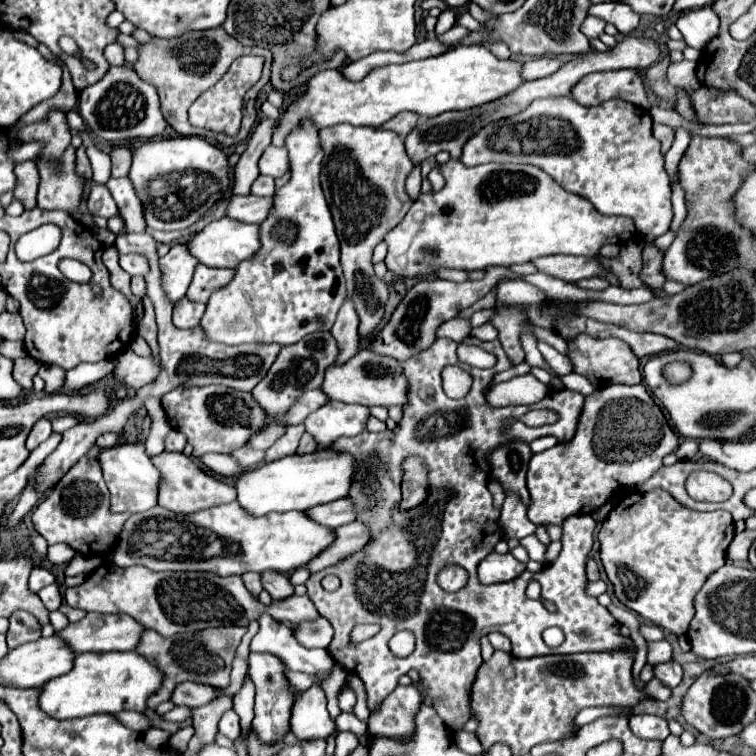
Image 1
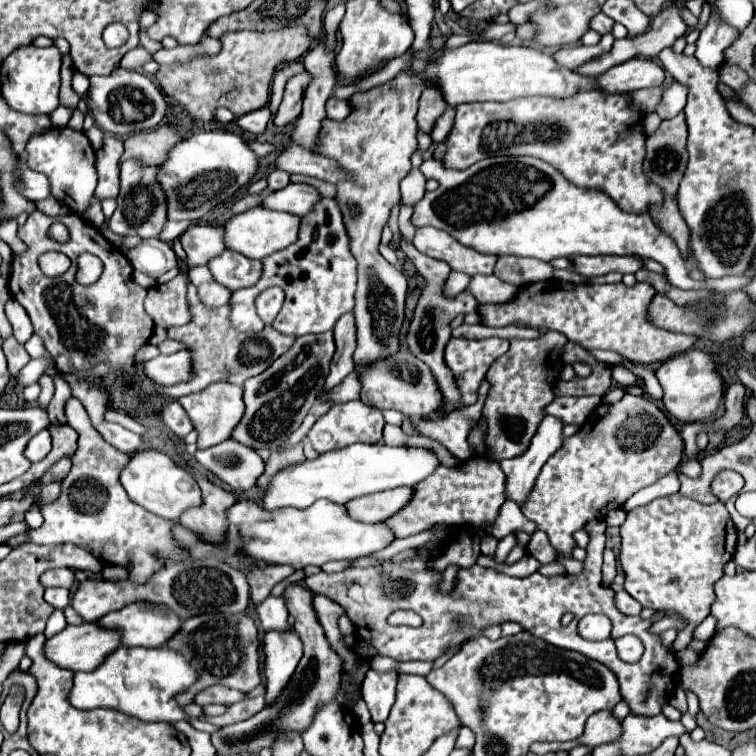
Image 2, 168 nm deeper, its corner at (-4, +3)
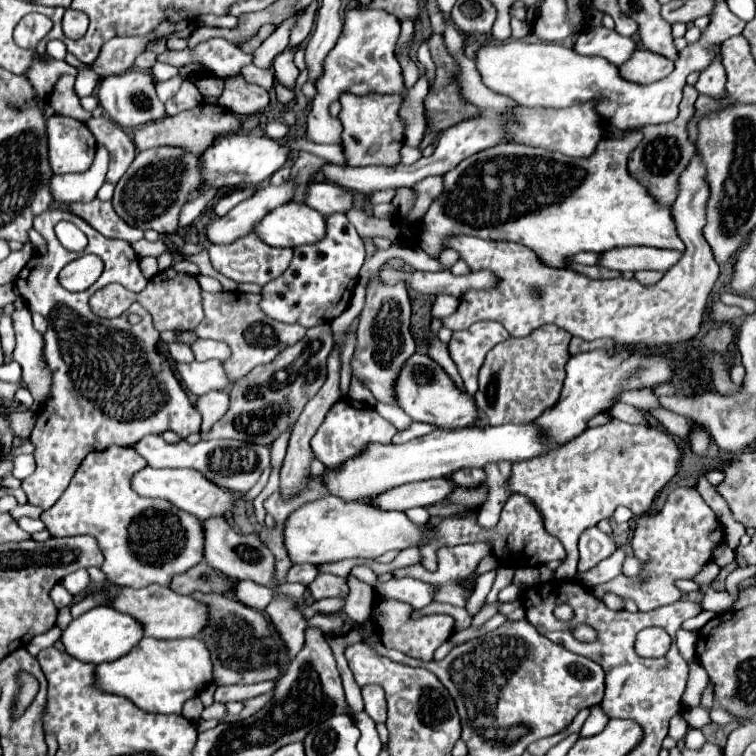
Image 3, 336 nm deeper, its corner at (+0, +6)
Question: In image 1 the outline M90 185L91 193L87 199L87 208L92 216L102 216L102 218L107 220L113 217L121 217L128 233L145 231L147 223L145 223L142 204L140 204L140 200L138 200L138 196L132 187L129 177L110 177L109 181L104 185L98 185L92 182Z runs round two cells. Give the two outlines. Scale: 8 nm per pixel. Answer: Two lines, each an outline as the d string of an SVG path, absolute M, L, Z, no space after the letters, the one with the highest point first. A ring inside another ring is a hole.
M110 177L104 184L115 204L119 209L121 219L123 219L128 233L144 232L147 228L145 223L142 204L132 187L129 177Z
M90 183L91 193L87 199L88 212L92 216L99 216L107 220L113 217L120 217L119 209L115 204L115 200L111 197L109 189L105 185Z

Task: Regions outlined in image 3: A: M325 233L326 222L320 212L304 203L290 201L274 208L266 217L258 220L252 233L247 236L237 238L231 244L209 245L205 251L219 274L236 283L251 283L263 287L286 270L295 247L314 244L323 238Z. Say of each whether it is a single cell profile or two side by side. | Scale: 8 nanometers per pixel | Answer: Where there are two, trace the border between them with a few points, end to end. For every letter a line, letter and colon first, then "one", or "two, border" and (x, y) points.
A: two, border (252, 233), (271, 246), (290, 247), (292, 249)

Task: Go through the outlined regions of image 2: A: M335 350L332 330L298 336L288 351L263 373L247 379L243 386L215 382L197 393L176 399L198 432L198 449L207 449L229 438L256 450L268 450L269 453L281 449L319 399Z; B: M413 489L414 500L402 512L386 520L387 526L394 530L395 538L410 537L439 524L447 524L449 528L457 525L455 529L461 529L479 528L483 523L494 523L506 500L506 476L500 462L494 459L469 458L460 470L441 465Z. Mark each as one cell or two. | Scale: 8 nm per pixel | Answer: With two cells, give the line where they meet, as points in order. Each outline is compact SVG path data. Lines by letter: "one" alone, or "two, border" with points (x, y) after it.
A: two, border (242, 386), (243, 412), (237, 424), (231, 430), (231, 437)
B: one

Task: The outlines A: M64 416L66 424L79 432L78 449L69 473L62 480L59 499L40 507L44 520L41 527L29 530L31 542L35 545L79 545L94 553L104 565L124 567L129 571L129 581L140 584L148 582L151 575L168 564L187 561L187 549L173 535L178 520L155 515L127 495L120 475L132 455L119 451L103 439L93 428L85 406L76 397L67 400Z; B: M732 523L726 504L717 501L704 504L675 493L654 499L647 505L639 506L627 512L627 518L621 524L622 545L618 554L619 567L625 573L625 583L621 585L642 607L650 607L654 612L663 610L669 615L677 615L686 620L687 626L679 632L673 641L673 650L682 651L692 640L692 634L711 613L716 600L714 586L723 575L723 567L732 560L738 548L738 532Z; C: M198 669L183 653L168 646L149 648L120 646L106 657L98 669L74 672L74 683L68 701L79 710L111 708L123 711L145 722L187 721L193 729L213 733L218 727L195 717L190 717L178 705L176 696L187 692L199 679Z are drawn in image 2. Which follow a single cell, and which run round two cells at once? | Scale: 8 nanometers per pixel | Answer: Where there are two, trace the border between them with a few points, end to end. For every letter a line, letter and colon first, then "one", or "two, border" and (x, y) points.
A: one
B: one
C: one

